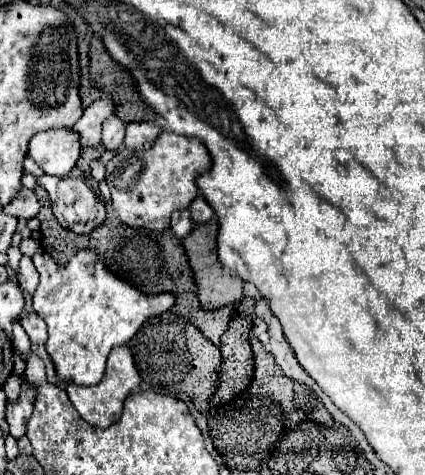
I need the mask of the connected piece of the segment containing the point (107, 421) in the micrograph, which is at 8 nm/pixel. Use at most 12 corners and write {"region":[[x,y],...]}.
{"region":[[128,346],[108,354],[100,384],[66,388],[78,414],[112,426],[140,386]]}

